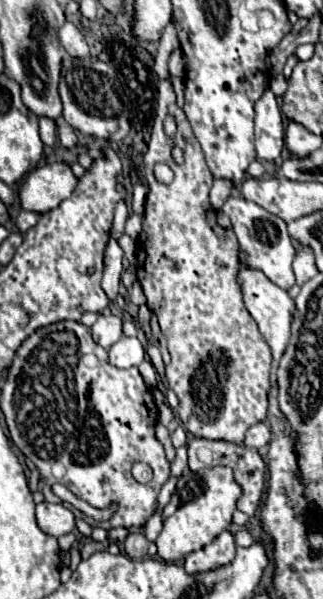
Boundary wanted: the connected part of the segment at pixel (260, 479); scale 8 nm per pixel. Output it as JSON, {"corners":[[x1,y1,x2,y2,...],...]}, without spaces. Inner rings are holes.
{"corners":[[193,437,187,443,187,451,189,451,189,469,191,471,213,469,219,465,233,469,235,481,243,489,243,493,237,501,237,509,247,515,255,513,259,499,261,499,261,493,263,493,263,487,265,487,265,463,255,449,249,449,245,445,237,445,237,443,229,443,229,441,211,441,211,439,203,439,203,437]]}

